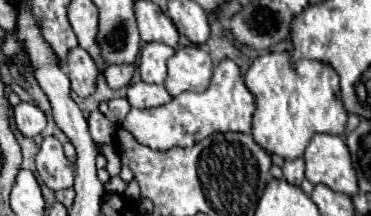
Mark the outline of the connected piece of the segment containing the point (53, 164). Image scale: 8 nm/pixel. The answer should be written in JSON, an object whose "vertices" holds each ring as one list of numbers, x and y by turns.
{"vertices":[[45,138,37,154,37,172,51,190,73,186,73,164,65,158,63,145,57,138]]}

